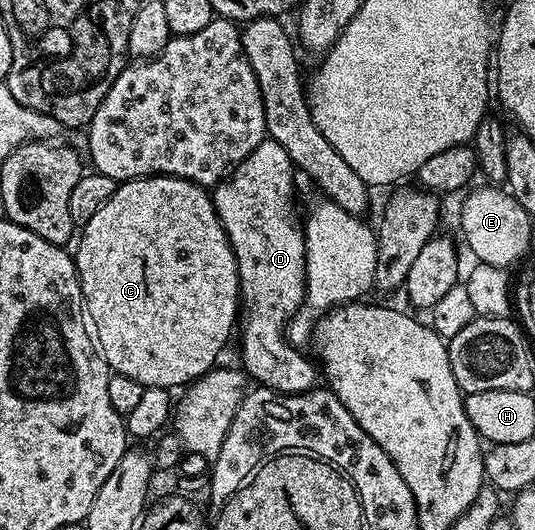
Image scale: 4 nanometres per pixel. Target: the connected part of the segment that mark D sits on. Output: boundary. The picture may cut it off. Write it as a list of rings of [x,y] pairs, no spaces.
[[[265,138],[257,146],[257,150],[253,150],[253,154],[249,154],[243,161],[236,164],[213,189],[213,199],[215,209],[217,210],[217,218],[221,222],[221,226],[225,230],[225,234],[231,243],[231,249],[235,255],[237,262],[237,270],[239,271],[239,298],[241,301],[241,315],[237,320],[237,340],[239,336],[239,348],[243,351],[243,364],[241,368],[248,377],[255,379],[256,385],[264,388],[272,388],[275,392],[281,392],[285,396],[297,396],[301,392],[309,392],[317,384],[317,364],[310,355],[302,356],[300,349],[292,344],[287,338],[287,324],[291,317],[303,307],[305,297],[307,295],[307,275],[305,274],[305,242],[303,241],[303,228],[295,225],[295,176],[297,177],[297,169],[293,161],[289,158],[289,154],[285,154],[285,149],[281,147],[281,142]]]

